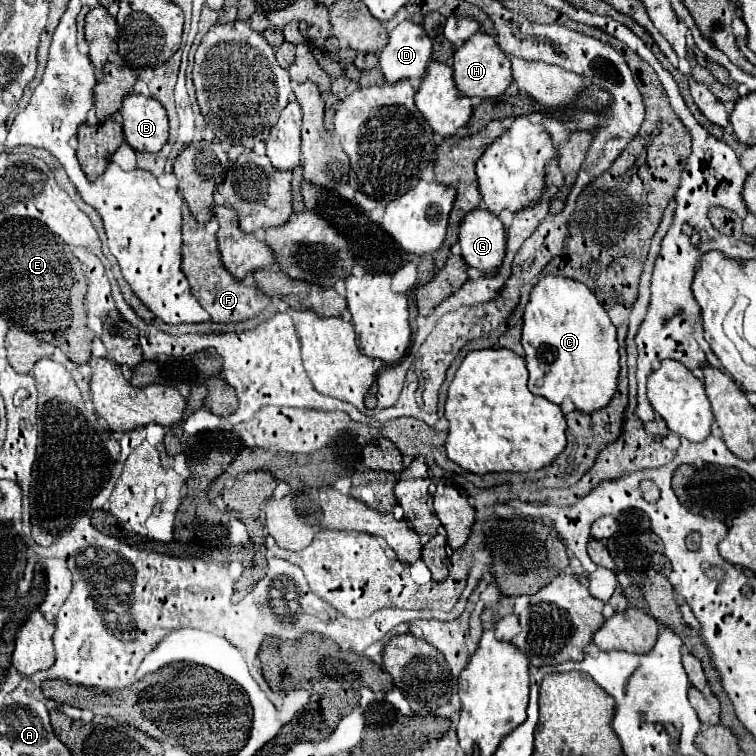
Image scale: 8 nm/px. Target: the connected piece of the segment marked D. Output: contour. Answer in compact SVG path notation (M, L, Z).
M404 20L390 32L388 44L380 52L380 70L390 84L402 78L418 80L430 60L432 40L420 24Z

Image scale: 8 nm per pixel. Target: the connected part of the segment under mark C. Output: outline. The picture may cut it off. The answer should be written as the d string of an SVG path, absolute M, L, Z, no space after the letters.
M560 274L540 278L524 310L522 346L530 392L554 404L572 400L578 410L594 412L616 392L620 370L616 328L596 296L578 280Z

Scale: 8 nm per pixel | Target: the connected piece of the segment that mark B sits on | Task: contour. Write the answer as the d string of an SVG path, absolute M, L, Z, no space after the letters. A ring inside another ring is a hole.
M128 94L122 102L124 140L136 152L158 152L168 140L168 118L164 106L142 94Z

